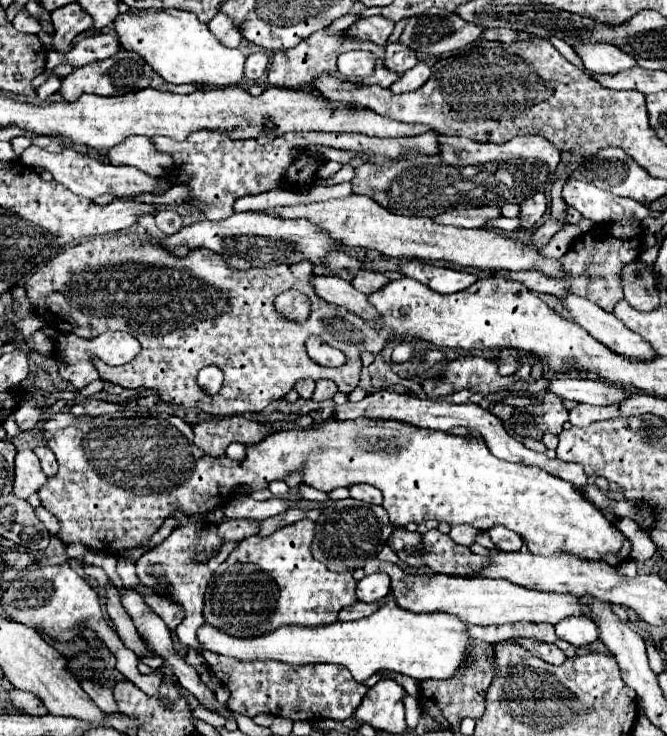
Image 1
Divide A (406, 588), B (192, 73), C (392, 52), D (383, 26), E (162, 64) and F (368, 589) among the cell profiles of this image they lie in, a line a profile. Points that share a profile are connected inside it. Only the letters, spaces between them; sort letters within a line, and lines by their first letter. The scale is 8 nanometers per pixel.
A
B E
C
D
F

